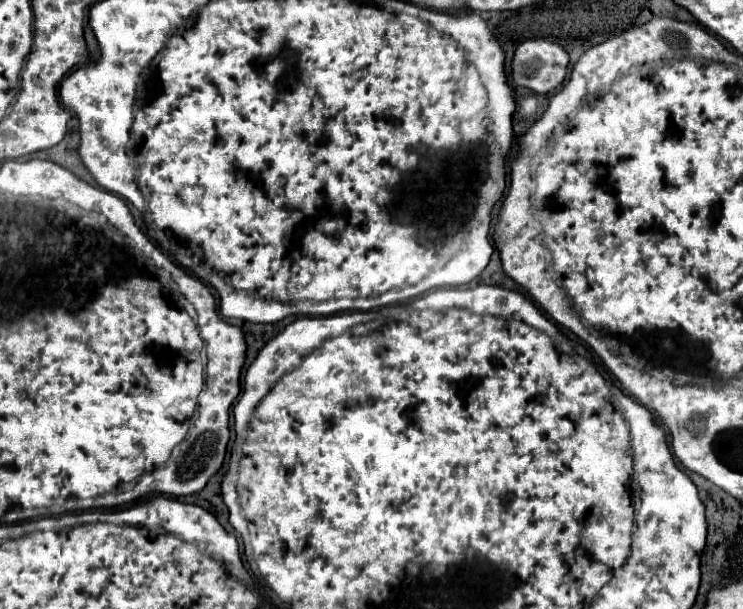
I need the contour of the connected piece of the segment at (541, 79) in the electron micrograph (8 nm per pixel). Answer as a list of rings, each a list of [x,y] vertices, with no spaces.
[[[524,41],[512,59],[512,81],[536,93],[550,93],[562,85],[568,61],[568,53],[556,43]]]

